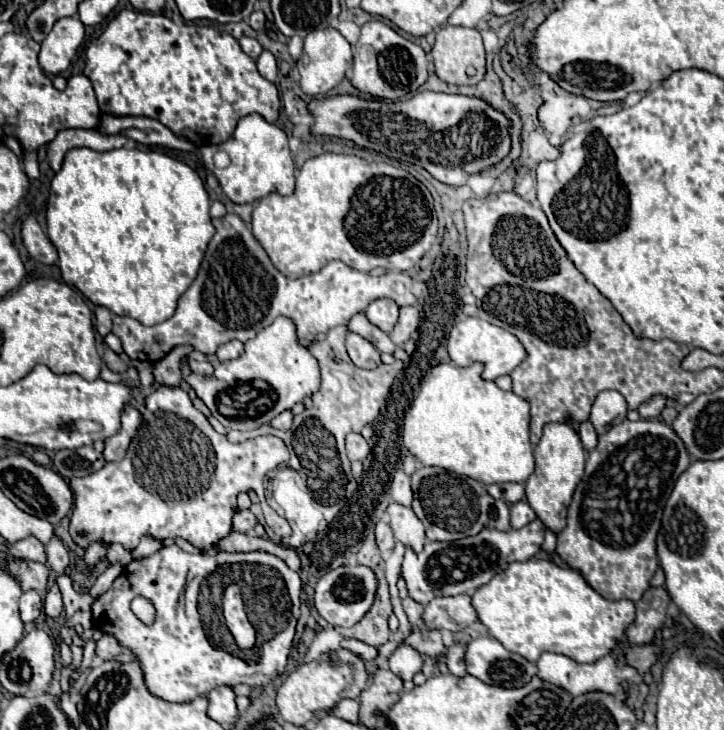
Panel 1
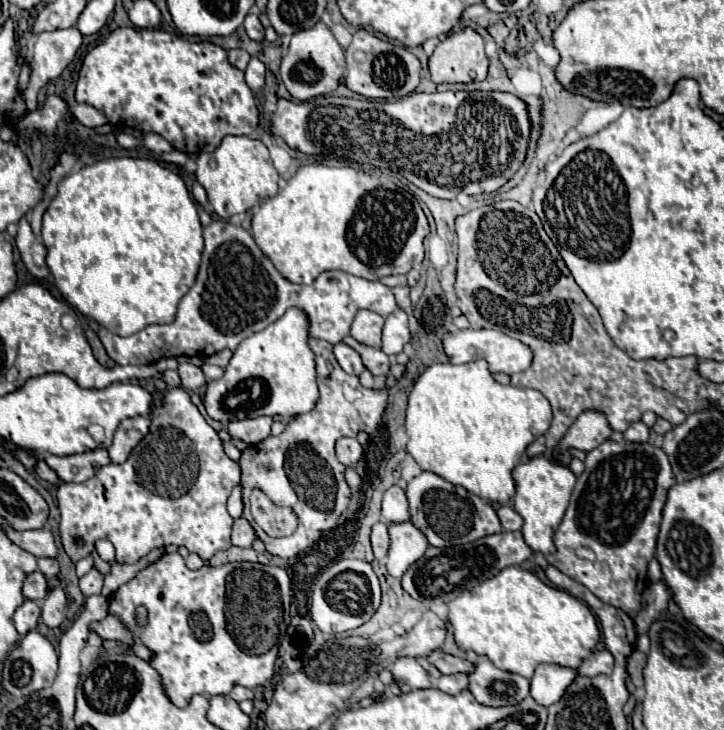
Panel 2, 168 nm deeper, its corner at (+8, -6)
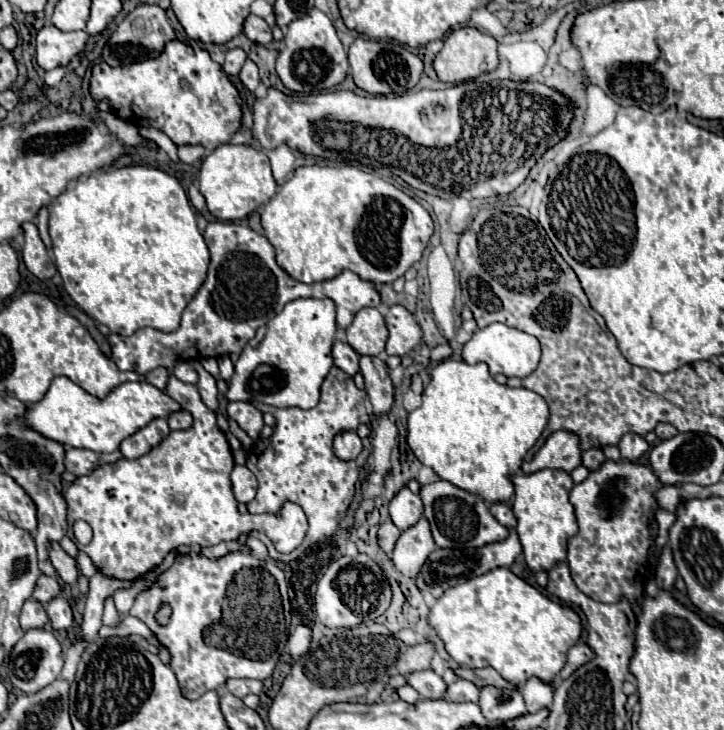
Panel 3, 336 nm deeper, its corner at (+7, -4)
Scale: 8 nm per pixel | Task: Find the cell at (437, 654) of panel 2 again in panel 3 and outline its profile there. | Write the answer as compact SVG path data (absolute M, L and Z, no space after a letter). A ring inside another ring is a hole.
M459 668L457 676L473 682L477 688L485 688L485 686L495 686L495 688L517 688L515 684L509 684L507 680L503 680L493 668Z

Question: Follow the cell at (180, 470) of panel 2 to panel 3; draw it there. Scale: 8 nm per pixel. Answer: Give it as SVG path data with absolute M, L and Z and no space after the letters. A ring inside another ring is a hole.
M173 374L169 376L169 382L167 382L167 388L165 388L165 392L173 398L173 400L177 400L185 410L189 410L191 412L191 416L193 416L193 426L189 428L189 430L175 430L175 432L171 432L159 446L155 446L149 454L145 454L145 456L141 456L141 458L135 458L135 460L127 460L127 458L121 458L121 460L117 460L115 464L103 464L103 466L99 466L93 474L89 474L89 476L81 476L81 478L77 478L67 490L65 490L65 500L67 500L67 508L69 508L69 514L67 514L67 522L69 522L69 538L75 542L75 538L73 538L73 530L71 530L71 526L73 526L73 522L75 520L85 520L89 526L91 526L91 530L93 530L93 540L87 544L87 546L81 546L81 544L77 544L77 548L79 550L83 550L85 554L89 554L89 558L93 560L93 564L97 566L97 570L99 572L103 572L105 576L111 576L111 578L117 578L117 580L137 580L137 578L141 578L143 574L147 574L149 570L153 570L153 568L157 568L161 562L163 562L163 558L171 552L171 550L175 550L177 546L181 546L181 544L197 544L197 546L213 546L213 544L219 544L219 542L227 542L227 540L237 540L239 538L239 534L245 534L245 532L249 532L249 530L259 530L259 532L265 532L271 540L273 540L273 544L275 544L275 548L281 552L281 554L289 554L289 552L293 552L301 542L303 542L303 538L305 538L305 532L307 532L307 518L305 518L305 512L297 506L297 504L293 504L293 510L283 510L283 512L279 512L279 514L239 514L239 510L237 510L237 500L235 500L235 496L233 496L233 488L231 488L231 470L233 470L233 454L231 454L231 448L229 448L229 442L227 442L227 438L225 438L225 434L219 430L219 426L217 426L217 420L215 420L215 412L211 410L211 408L207 408L203 402L201 402L201 398L199 398L199 392L197 392L197 386L195 384L185 384L185 382L181 382L181 380L177 380Z

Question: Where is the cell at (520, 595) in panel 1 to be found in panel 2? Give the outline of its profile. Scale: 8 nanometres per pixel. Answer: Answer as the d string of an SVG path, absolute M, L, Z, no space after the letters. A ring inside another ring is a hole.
M520 566L504 568L494 578L480 582L476 588L472 588L472 592L468 590L454 598L448 606L448 622L454 626L454 638L460 648L484 654L494 662L494 666L520 674L524 678L532 678L534 668L542 662L576 668L580 666L580 662L584 662L584 658L588 658L588 654L592 654L592 650L600 642L600 628L588 604L580 602L564 590L548 586L536 574Z

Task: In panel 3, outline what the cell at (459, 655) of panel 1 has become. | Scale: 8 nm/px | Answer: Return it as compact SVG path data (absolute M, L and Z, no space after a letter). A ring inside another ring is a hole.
M459 678L447 688L447 698L451 702L477 702L479 700L479 688L475 684L469 684L469 680Z

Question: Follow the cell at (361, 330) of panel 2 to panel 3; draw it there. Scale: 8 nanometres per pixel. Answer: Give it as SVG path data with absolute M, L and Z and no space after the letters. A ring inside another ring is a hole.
M363 308L347 328L347 344L359 356L379 356L385 350L387 328L377 308Z

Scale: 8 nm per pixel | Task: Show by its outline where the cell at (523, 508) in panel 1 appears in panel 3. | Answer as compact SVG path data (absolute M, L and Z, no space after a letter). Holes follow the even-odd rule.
M489 504L489 510L491 510L491 514L497 518L497 522L499 524L503 524L503 526L507 526L507 528L513 528L515 524L517 524L517 520L515 520L515 514L513 514L513 510L507 506L507 504Z

